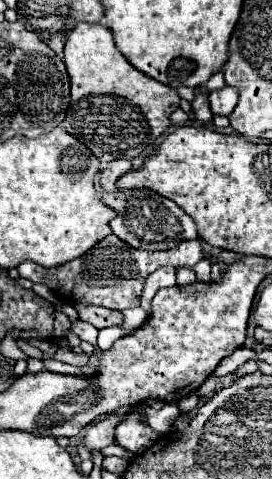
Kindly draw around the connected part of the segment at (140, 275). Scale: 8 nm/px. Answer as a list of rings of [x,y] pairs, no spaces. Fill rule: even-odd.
[[[108,234],[84,256],[70,260],[58,268],[42,268],[34,262],[24,262],[18,266],[18,272],[22,278],[46,284],[50,290],[54,290],[60,298],[64,298],[68,302],[104,306],[110,310],[126,310],[126,308],[140,306],[144,282],[154,270],[158,270],[162,266],[194,268],[196,262],[202,258],[204,258],[204,254],[202,254],[200,240],[186,240],[186,242],[180,242],[178,246],[174,246],[170,250],[162,250],[162,252],[146,252],[146,250],[136,250],[132,246],[126,246],[126,242],[122,242],[118,236]]]

